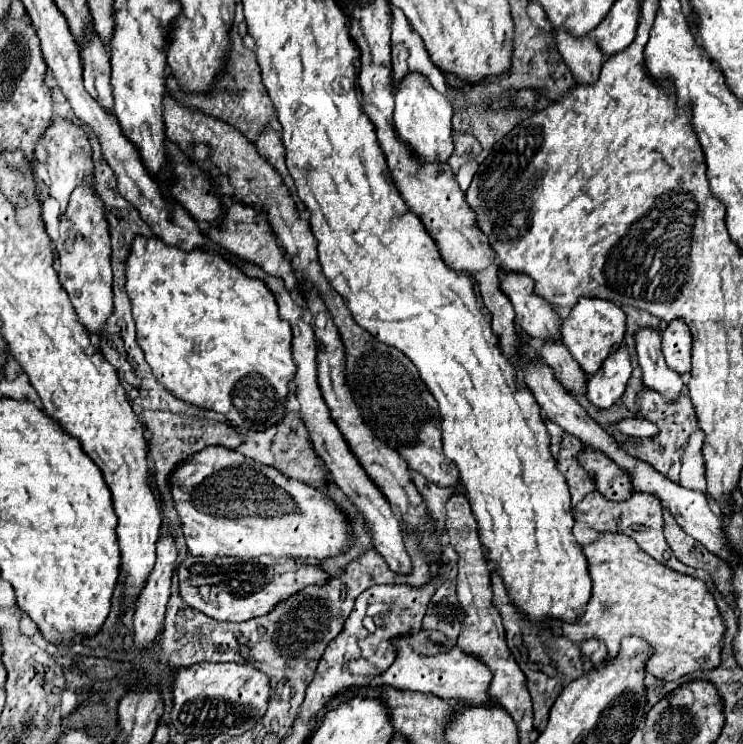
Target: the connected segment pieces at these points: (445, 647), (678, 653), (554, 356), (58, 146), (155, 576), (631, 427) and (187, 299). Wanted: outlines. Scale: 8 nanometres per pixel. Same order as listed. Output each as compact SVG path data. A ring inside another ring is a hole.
M419 631L415 635L395 639L395 645L399 649L399 655L395 663L379 677L381 685L405 691L431 693L437 695L439 699L447 699L469 707L495 705L495 699L489 695L489 683L491 683L489 667L477 657L467 655L459 645L451 643L445 635L441 635L441 641L435 641L433 631Z
M601 533L597 541L583 547L583 553L593 579L591 601L579 621L551 621L549 625L555 633L571 641L601 639L607 643L611 657L617 655L623 637L637 635L655 649L651 661L647 661L647 673L661 681L675 681L693 671L721 665L725 623L701 579L657 563L623 533Z
M545 341L541 347L541 357L547 365L553 367L553 371L557 373L557 379L569 393L585 395L587 377L585 373L581 373L581 367L573 361L563 341Z
M53 117L49 121L49 127L35 143L35 159L47 167L51 177L49 191L51 197L55 197L61 203L61 211L65 211L69 195L77 185L93 185L93 161L91 161L89 137L79 125L73 125L63 117Z
M163 533L157 541L157 563L153 567L153 571L149 573L141 593L137 595L135 601L135 613L133 613L133 641L135 645L147 645L155 639L155 635L161 631L163 627L163 615L165 615L165 607L169 601L169 589L171 589L171 577L173 577L173 567L175 567L175 559L177 559L177 547L175 547L175 537L171 533Z
M633 417L633 419L623 419L617 423L617 429L625 435L633 437L655 437L657 435L657 425L643 417Z
M135 237L125 267L137 341L157 381L185 403L225 415L229 425L237 431L261 431L277 425L285 415L285 403L297 365L291 357L291 327L279 317L275 297L265 283L245 277L237 265L229 263L219 253L207 253L203 249L187 253L167 247L155 237Z

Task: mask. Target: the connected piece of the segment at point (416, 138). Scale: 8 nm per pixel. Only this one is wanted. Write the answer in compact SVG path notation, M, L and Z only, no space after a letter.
M417 71L407 73L395 91L395 111L393 111L393 121L395 121L395 131L403 143L409 145L409 149L425 163L429 161L441 161L445 163L449 155L453 153L453 129L451 129L451 117L453 117L453 107L449 99L433 89L429 79Z

